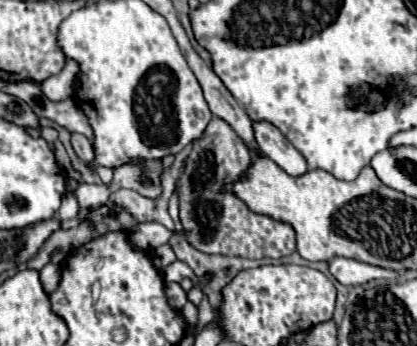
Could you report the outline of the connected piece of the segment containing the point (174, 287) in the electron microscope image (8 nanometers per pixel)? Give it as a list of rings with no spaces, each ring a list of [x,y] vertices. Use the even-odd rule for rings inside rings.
[[[165,283],[165,293],[167,293],[169,305],[177,311],[181,311],[183,305],[187,303],[187,293],[181,289],[179,283]]]

